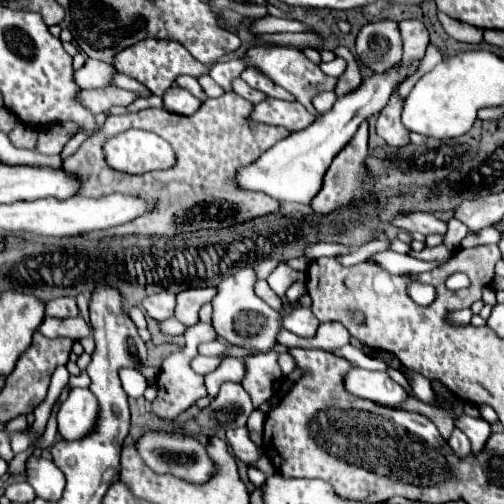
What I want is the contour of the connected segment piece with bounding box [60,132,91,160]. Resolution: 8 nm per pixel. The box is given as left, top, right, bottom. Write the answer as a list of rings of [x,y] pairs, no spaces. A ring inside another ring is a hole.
[[[82,132],[76,134],[72,139],[70,139],[68,141],[68,143],[63,148],[63,150],[60,154],[61,159],[64,160],[64,159],[70,157],[71,155],[73,155],[79,149],[79,147],[82,145],[82,143],[86,139],[88,139],[88,137],[90,135],[91,135],[91,133],[82,133]]]

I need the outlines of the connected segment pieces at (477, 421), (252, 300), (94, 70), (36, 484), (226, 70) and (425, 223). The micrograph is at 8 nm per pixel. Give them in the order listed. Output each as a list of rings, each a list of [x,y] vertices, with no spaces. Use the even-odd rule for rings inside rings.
[[[460,417],[456,421],[456,427],[464,427],[470,443],[472,443],[472,451],[480,451],[480,447],[484,447],[488,435],[490,435],[490,423],[482,417]]]
[[[246,267],[244,271],[238,271],[234,275],[230,275],[228,279],[224,279],[224,283],[218,285],[218,293],[212,299],[212,325],[218,337],[226,339],[230,345],[236,347],[244,347],[248,351],[260,351],[260,353],[268,353],[272,351],[278,341],[278,333],[282,329],[282,313],[272,309],[270,305],[266,305],[264,301],[260,301],[254,293],[254,283],[256,283],[256,275],[250,267]]]
[[[88,58],[84,67],[80,67],[76,71],[76,81],[80,83],[82,89],[96,89],[96,87],[112,85],[116,75],[118,75],[118,71],[114,65]]]
[[[30,455],[26,461],[26,481],[34,487],[36,497],[44,501],[58,501],[66,485],[64,473],[52,461],[42,461],[36,455]]]
[[[240,58],[234,59],[224,59],[220,61],[220,63],[216,63],[216,65],[212,65],[212,69],[210,69],[210,77],[216,81],[216,83],[220,83],[222,85],[222,89],[224,91],[232,91],[230,87],[232,87],[232,81],[240,75],[240,71],[244,69],[244,65],[246,65],[245,61]],[[234,67],[234,69],[232,69]]]
[[[424,211],[402,213],[402,215],[394,217],[390,225],[398,227],[398,229],[404,229],[408,233],[414,233],[414,231],[420,231],[424,235],[430,235],[430,233],[446,233],[446,223],[438,221],[432,213],[424,213]]]

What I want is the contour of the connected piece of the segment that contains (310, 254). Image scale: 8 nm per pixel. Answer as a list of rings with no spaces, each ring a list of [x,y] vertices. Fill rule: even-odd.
[[[322,241],[304,245],[304,257],[310,261],[324,255],[338,255],[338,253],[348,253],[348,247],[338,245],[338,243],[322,243]]]

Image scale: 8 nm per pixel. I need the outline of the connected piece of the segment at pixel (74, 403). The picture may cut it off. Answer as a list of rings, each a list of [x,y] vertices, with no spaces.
[[[72,389],[58,411],[58,431],[66,441],[88,437],[98,421],[98,399],[90,389]]]

